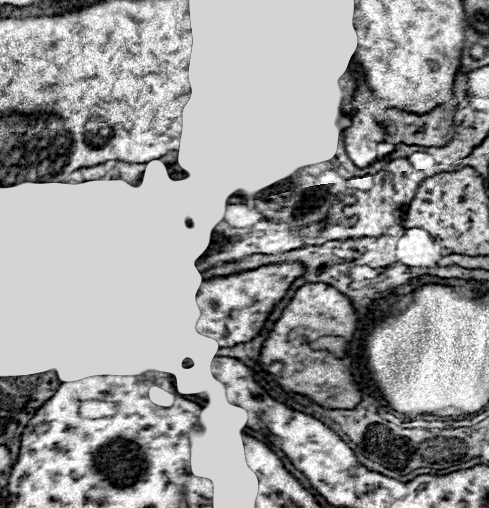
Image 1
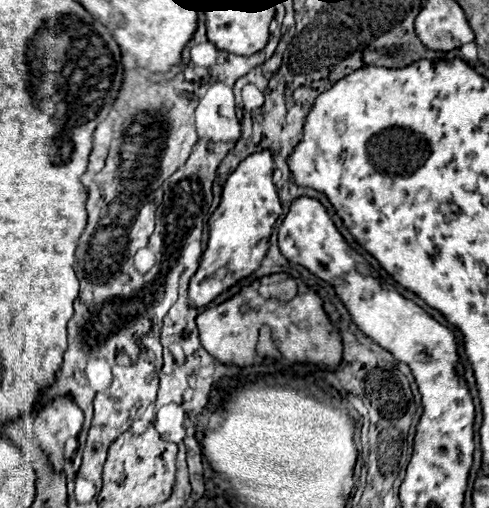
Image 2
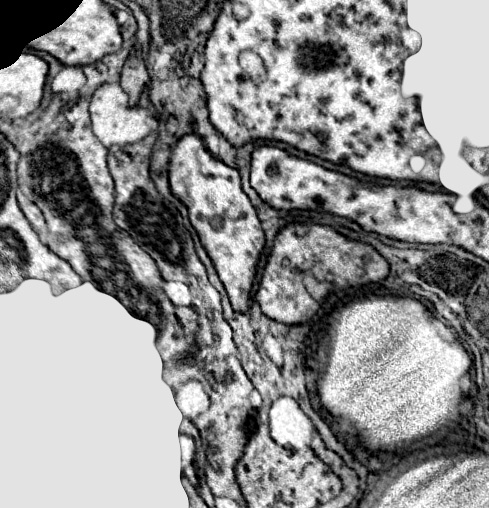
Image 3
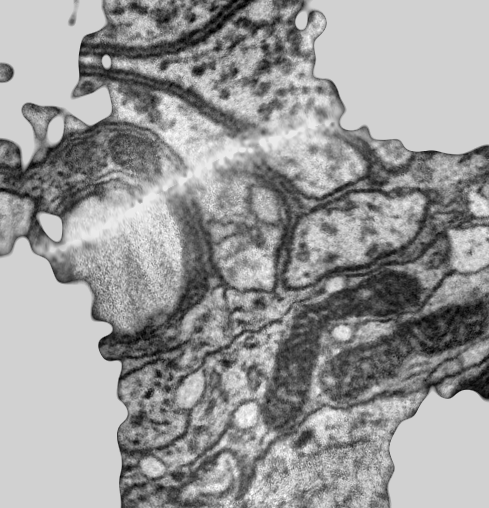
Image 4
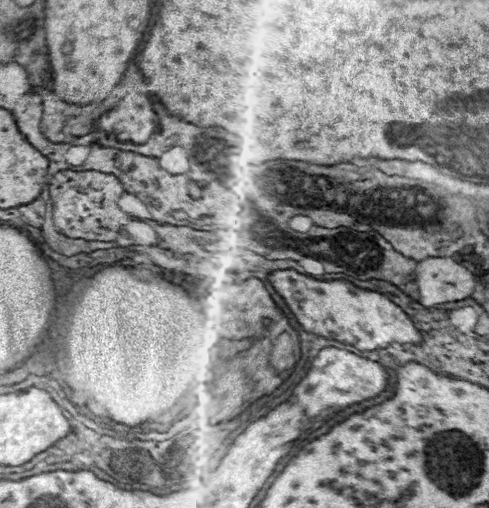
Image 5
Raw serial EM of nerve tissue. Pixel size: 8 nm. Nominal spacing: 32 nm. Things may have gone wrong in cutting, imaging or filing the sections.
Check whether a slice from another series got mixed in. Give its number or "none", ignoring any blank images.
none

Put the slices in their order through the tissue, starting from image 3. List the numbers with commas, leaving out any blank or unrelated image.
3, 1, 2, 5, 4

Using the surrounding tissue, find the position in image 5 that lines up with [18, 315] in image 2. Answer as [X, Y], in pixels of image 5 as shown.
[229, 79]

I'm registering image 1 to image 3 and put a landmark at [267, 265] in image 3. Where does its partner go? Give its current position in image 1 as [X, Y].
[280, 320]

